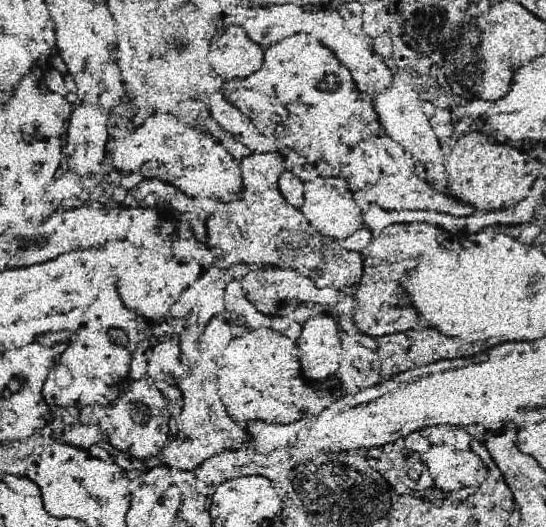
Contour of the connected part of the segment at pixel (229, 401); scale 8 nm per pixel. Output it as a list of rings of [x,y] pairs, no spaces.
[[[271,329],[247,331],[243,333],[243,337],[235,337],[223,349],[219,361],[219,397],[235,423],[291,423],[303,413],[323,407],[331,401],[331,383],[327,379],[307,381],[305,377],[301,377],[295,345],[287,337]]]

